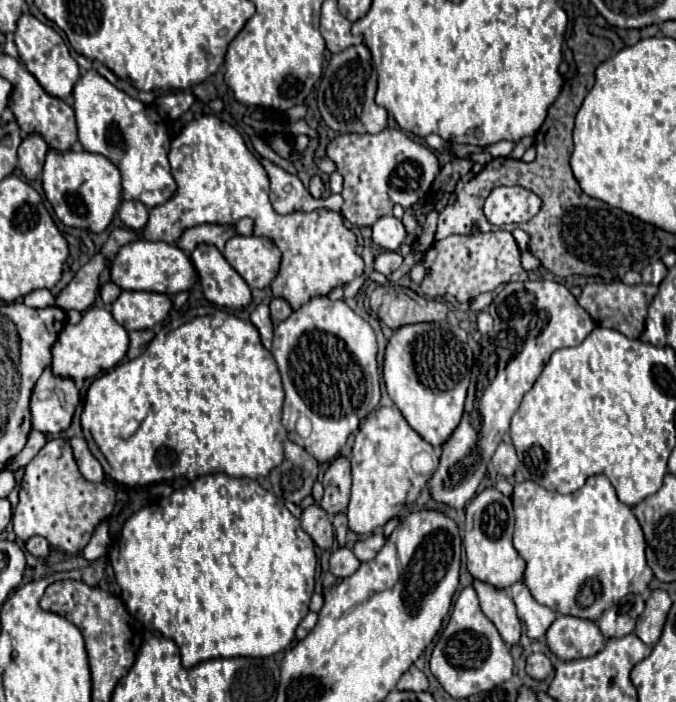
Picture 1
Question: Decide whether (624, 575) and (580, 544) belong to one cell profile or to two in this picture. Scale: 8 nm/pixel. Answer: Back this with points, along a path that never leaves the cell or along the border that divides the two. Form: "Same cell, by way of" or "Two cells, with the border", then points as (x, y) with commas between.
Same cell, by way of (618, 564)

